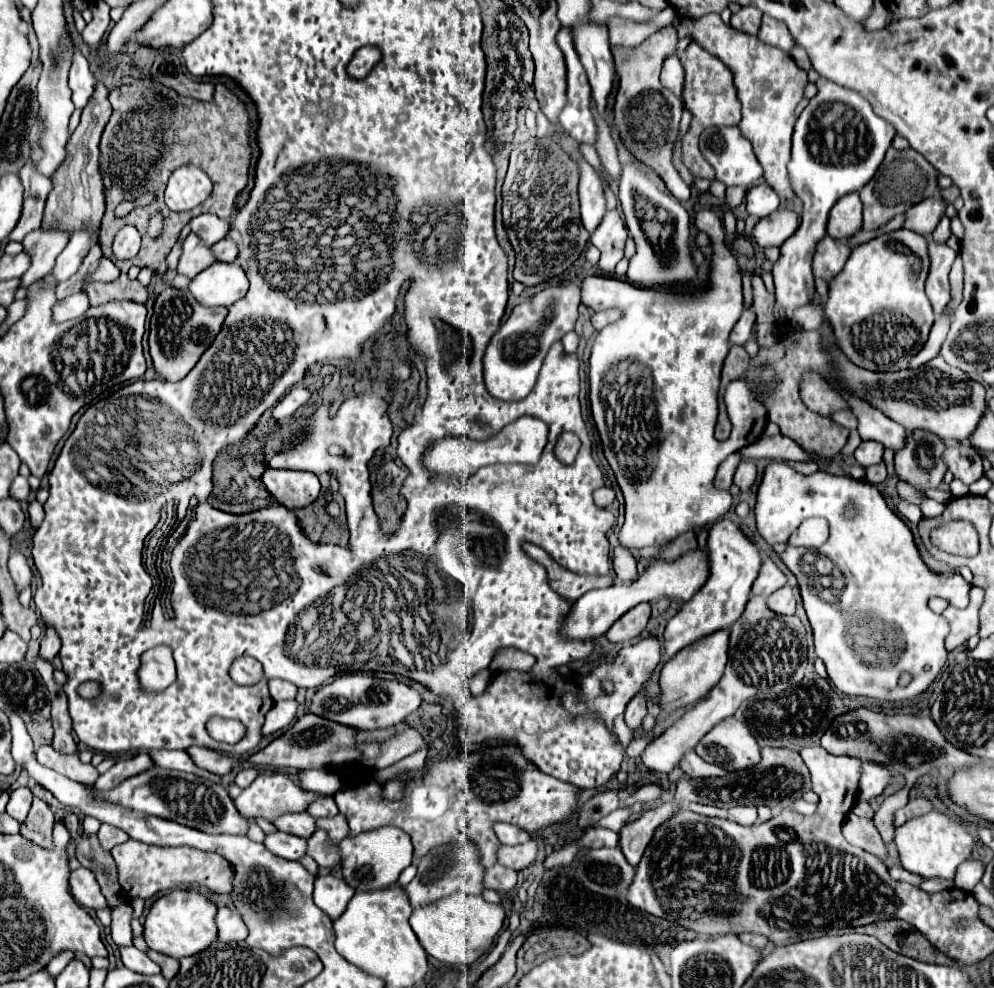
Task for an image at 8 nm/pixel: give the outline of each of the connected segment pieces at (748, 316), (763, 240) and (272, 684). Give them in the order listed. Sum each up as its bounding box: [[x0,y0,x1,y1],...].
[[730,309,756,345],[750,209,800,249],[268,679,294,701]]

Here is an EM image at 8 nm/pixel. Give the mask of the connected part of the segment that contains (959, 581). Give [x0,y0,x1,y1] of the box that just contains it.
[756,461,970,703]

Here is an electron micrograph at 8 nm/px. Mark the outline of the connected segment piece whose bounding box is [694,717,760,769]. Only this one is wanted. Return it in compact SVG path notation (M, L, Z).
M728 717L722 723L718 723L714 729L710 729L700 739L700 743L696 745L694 751L702 759L710 761L708 747L724 749L728 765L732 769L752 767L752 765L756 765L760 761L760 745L756 743L750 729L744 723L740 723L738 719L734 719L734 717Z

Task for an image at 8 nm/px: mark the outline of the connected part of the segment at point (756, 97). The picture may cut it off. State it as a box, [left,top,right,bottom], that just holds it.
[672,15,808,201]

